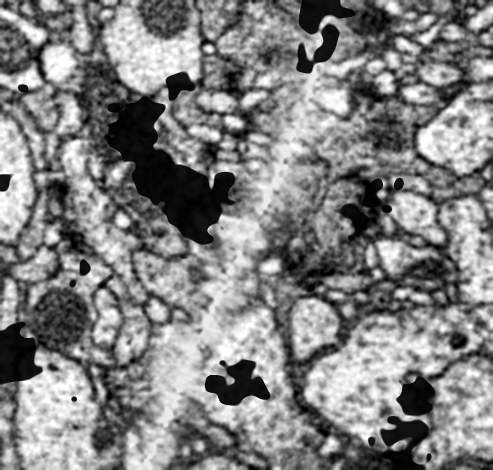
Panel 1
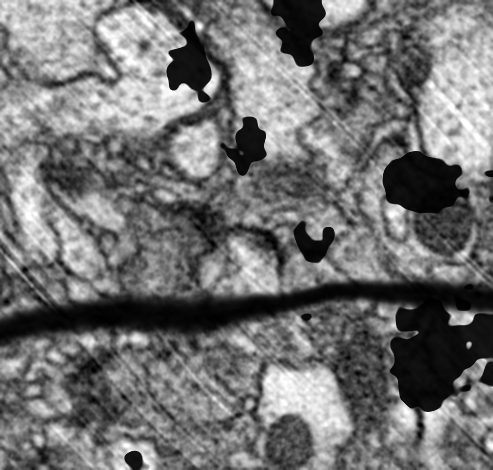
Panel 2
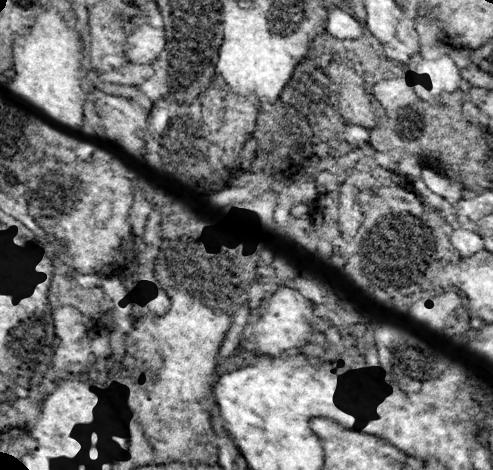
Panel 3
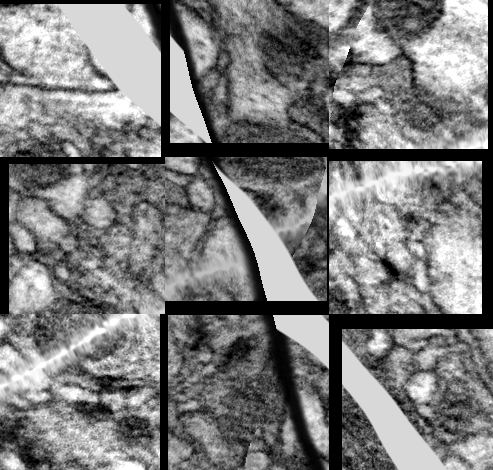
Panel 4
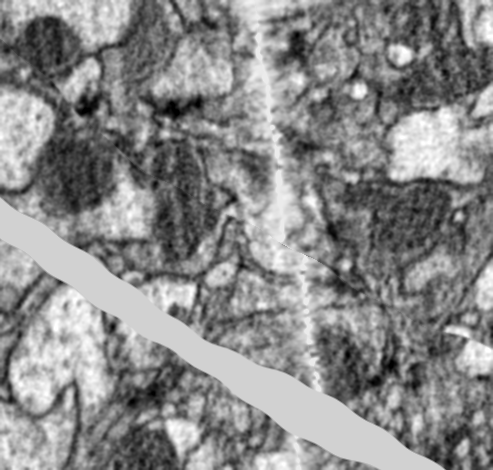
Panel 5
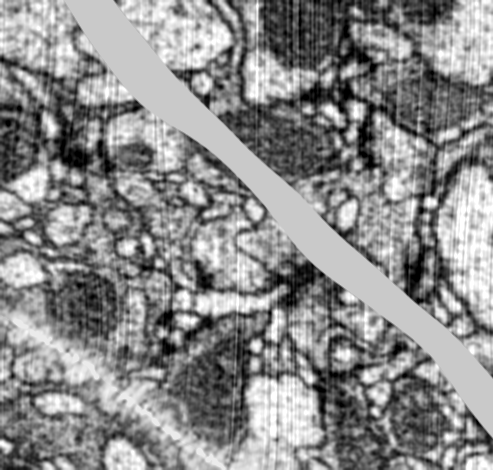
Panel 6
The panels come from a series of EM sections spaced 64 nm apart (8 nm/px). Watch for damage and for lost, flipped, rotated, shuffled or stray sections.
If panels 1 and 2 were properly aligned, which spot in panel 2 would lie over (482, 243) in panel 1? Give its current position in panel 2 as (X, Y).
(20, 207)

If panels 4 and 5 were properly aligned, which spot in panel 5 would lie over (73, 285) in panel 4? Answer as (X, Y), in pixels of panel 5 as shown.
(264, 432)

